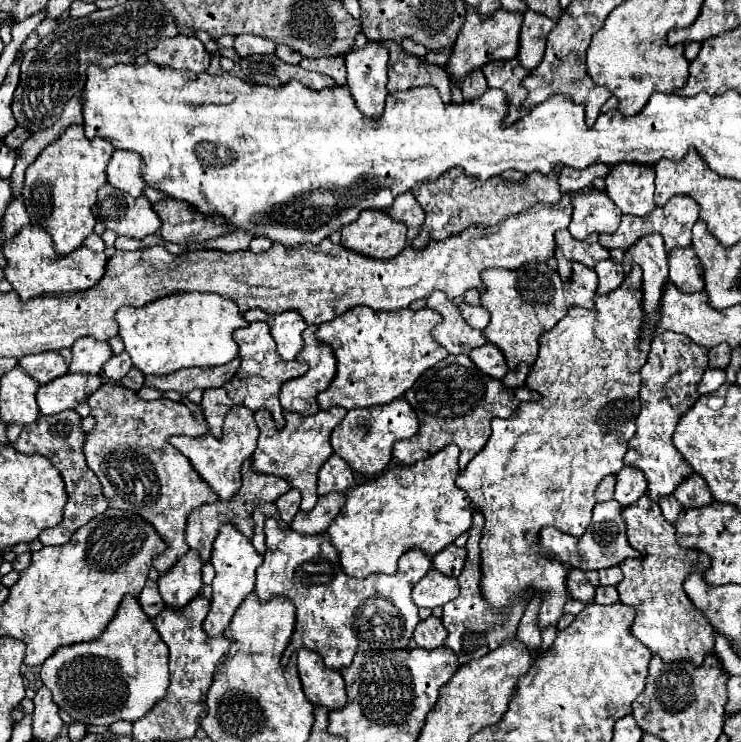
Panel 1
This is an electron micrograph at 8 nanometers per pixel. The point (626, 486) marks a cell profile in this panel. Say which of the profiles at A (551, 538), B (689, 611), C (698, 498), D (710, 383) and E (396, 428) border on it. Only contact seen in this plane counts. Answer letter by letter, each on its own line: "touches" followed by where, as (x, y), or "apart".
A: touches (618, 502)
B: touches (636, 500)
C: apart
D: apart
E: apart

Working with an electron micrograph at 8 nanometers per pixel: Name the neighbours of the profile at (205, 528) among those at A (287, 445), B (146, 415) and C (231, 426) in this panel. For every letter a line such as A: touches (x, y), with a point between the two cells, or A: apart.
A: touches (269, 473)
B: touches (187, 519)
C: touches (241, 482)

